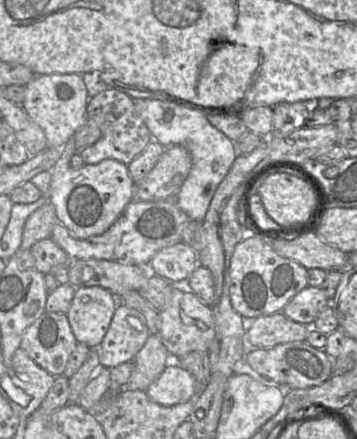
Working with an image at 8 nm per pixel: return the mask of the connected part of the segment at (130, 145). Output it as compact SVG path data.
M113 88L89 98L87 120L95 122L101 131L101 137L94 144L77 151L85 164L97 164L104 159L114 159L128 165L152 140L150 131L135 110L133 99Z

